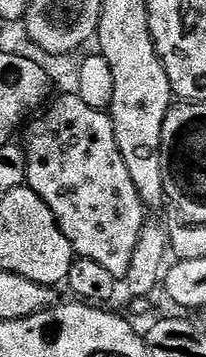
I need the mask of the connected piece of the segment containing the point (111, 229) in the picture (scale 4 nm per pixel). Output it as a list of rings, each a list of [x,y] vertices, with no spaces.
[[[74,91],[52,101],[24,129],[26,185],[48,203],[78,257],[92,259],[113,277],[124,279],[140,231],[148,224],[148,210],[120,155],[114,120],[107,110],[88,107]]]

